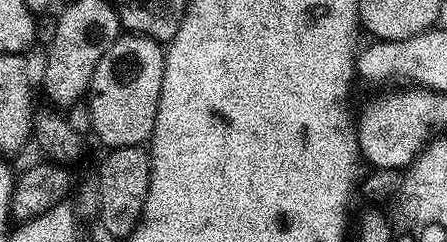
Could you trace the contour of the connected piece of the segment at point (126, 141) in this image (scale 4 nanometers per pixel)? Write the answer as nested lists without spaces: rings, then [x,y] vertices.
[[[123,34],[103,53],[96,65],[88,92],[92,135],[93,138],[96,137],[103,143],[103,148],[140,147],[153,135],[165,68],[166,52],[163,44],[157,39],[147,39],[145,35]]]

